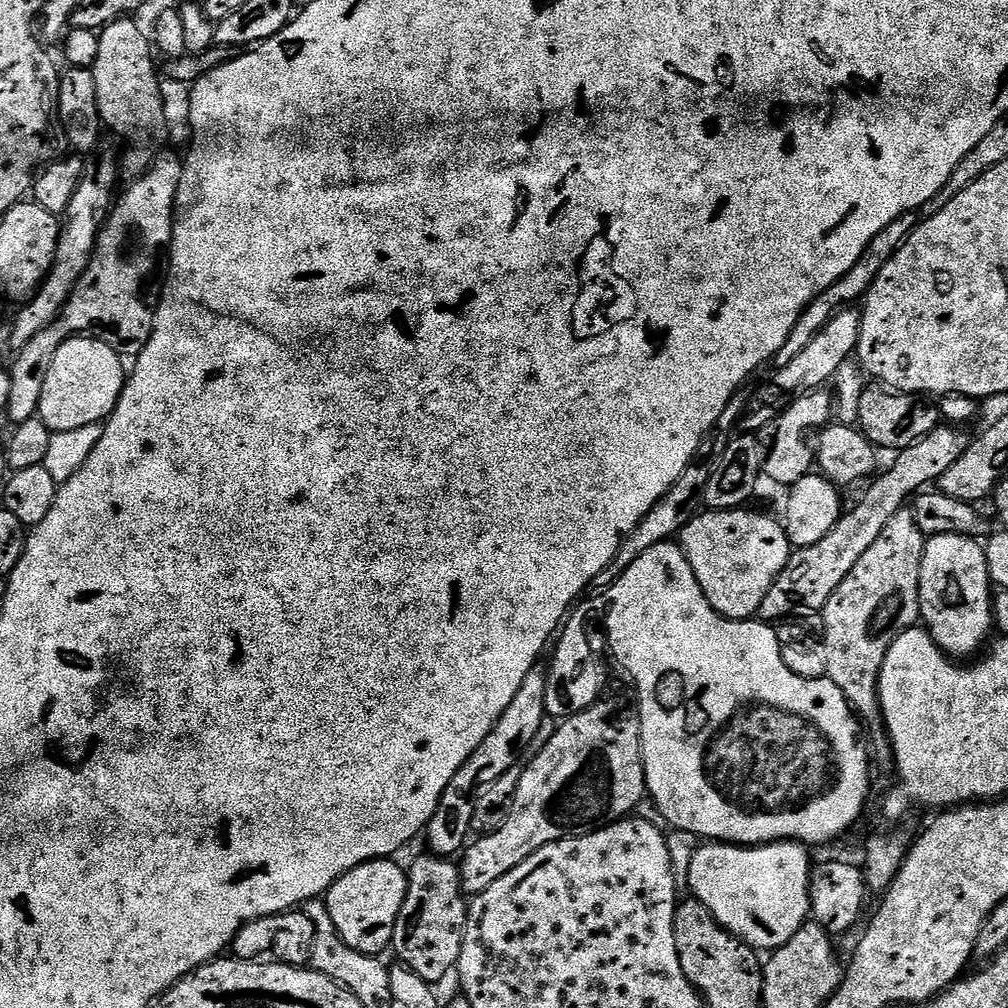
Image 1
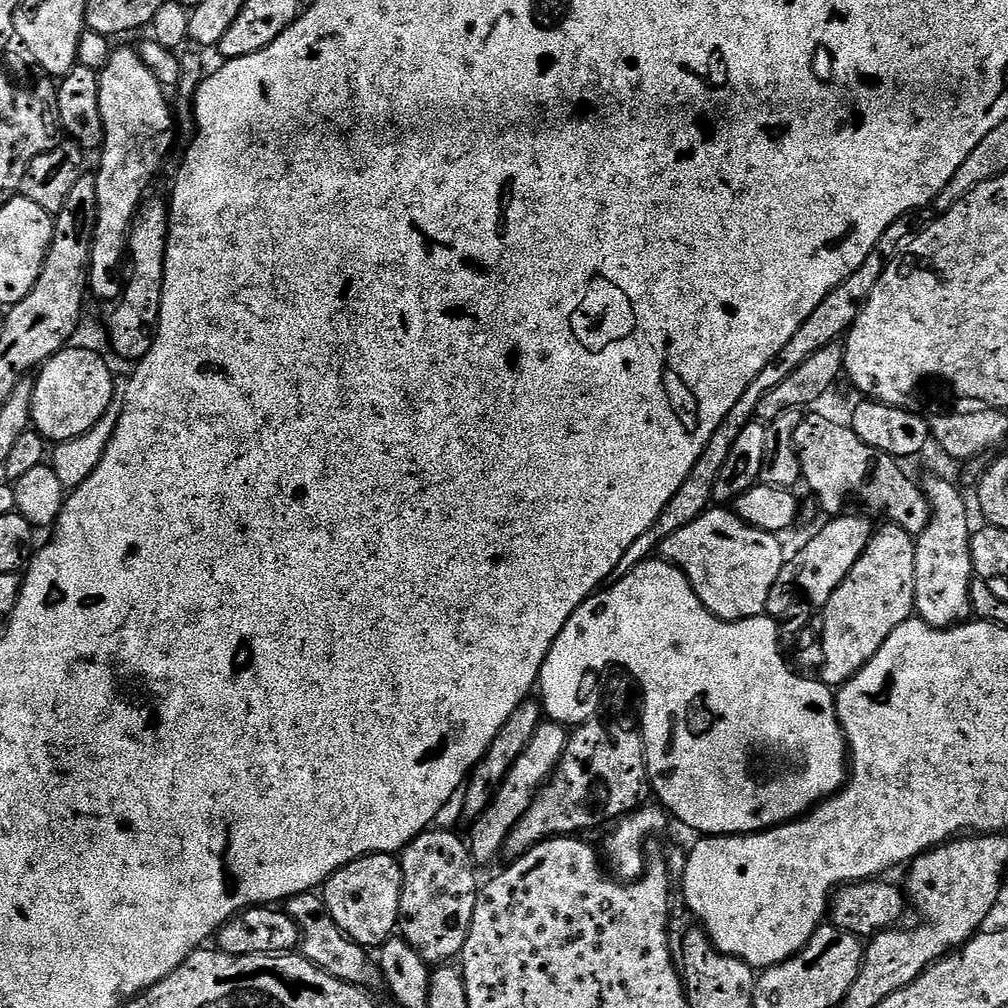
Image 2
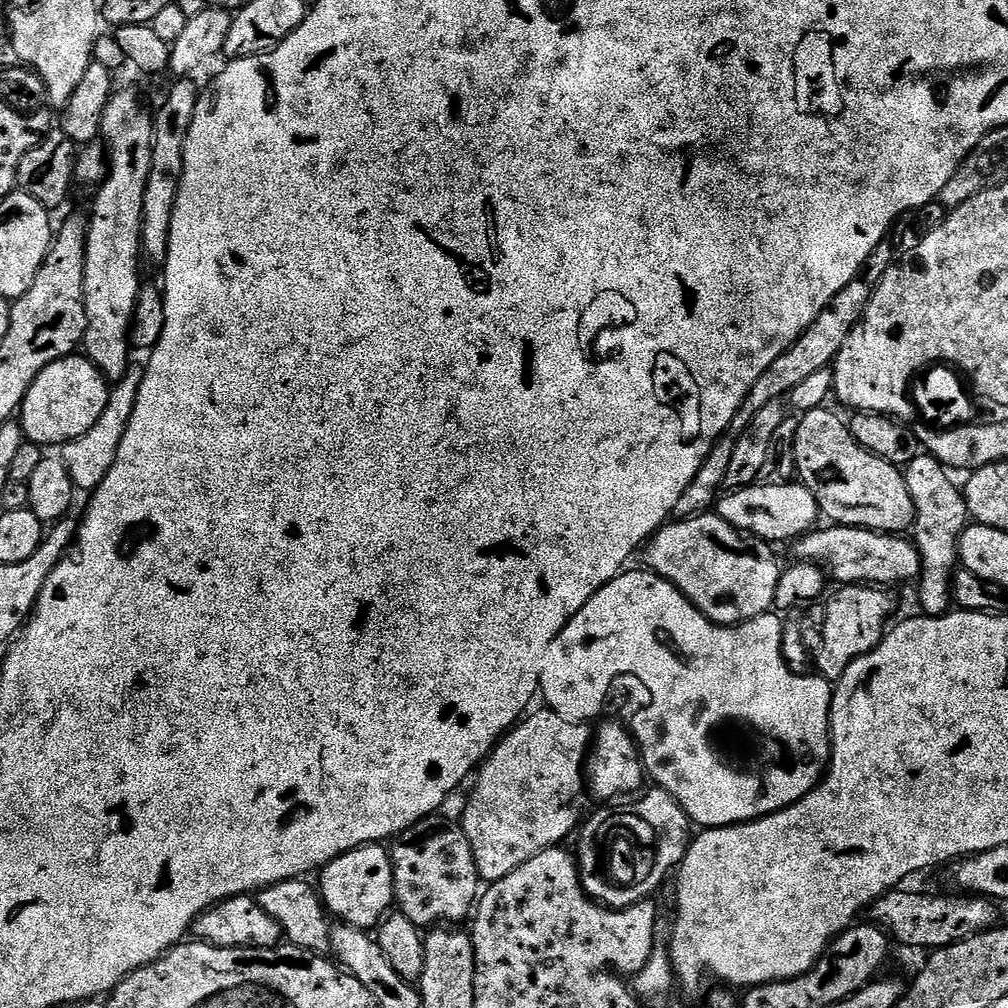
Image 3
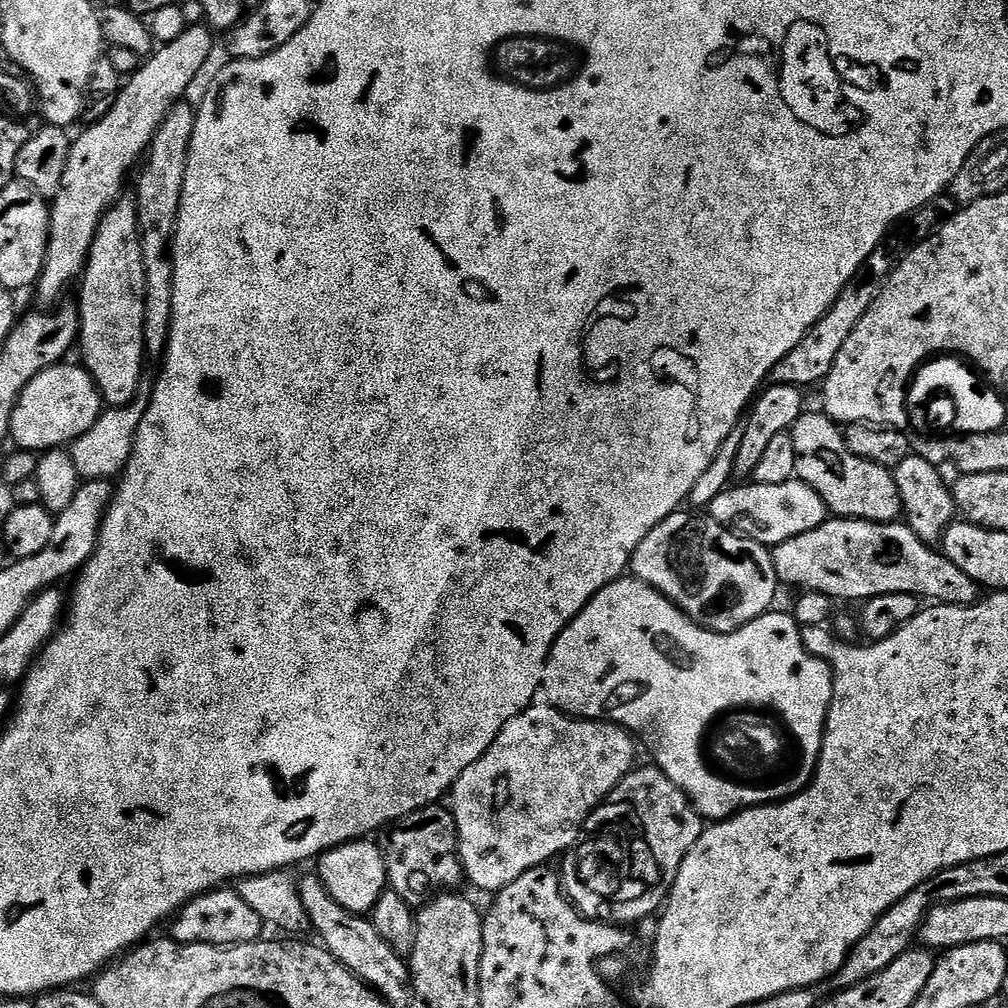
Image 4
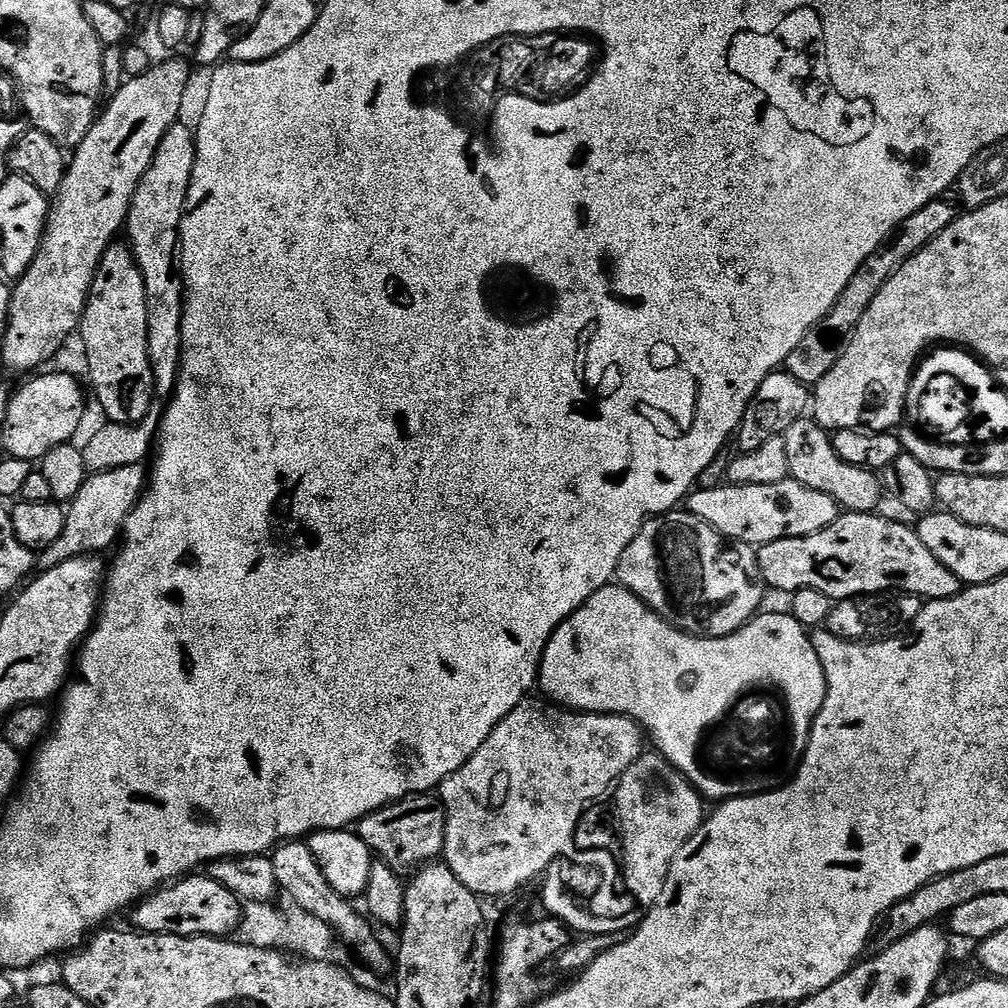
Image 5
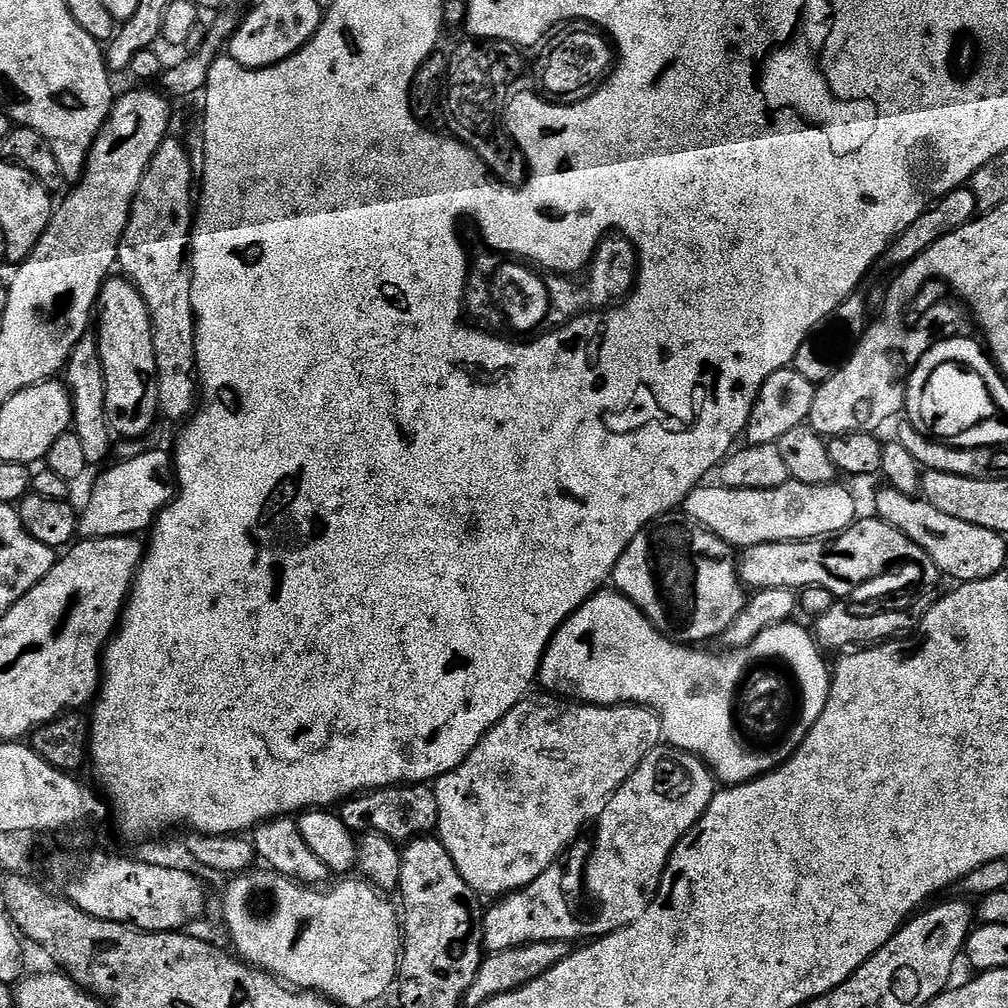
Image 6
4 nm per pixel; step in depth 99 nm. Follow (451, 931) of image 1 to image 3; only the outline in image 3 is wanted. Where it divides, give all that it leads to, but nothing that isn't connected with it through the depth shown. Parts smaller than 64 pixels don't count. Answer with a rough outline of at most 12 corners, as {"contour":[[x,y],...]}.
{"contour":[[444,814],[391,841],[395,907],[417,928],[469,919],[482,881]]}

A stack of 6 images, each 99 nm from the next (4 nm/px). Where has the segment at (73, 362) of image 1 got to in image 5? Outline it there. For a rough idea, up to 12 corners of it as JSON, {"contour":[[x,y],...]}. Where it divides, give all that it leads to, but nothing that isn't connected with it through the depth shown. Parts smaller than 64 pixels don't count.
{"contour":[[47,372],[11,393],[8,456],[39,462],[84,420],[84,392]]}

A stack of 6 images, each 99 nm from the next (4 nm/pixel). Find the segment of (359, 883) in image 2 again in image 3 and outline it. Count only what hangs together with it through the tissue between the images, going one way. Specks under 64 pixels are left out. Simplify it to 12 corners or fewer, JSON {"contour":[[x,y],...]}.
{"contour":[[364,844],[319,876],[325,909],[375,929],[393,907],[392,857]]}

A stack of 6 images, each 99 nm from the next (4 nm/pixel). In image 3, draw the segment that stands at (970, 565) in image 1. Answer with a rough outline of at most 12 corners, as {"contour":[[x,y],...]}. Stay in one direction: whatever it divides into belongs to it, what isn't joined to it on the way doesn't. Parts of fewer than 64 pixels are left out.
{"contour":[[934,457],[903,469],[914,498],[920,608],[953,603],[960,536],[970,523],[959,483]]}

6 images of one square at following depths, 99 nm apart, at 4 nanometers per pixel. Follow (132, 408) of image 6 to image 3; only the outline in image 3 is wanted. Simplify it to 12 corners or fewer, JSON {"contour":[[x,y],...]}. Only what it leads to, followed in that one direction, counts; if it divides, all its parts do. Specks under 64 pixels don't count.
{"contour":[[130,89],[102,114],[88,216],[83,355],[128,369],[142,287],[154,116]]}

